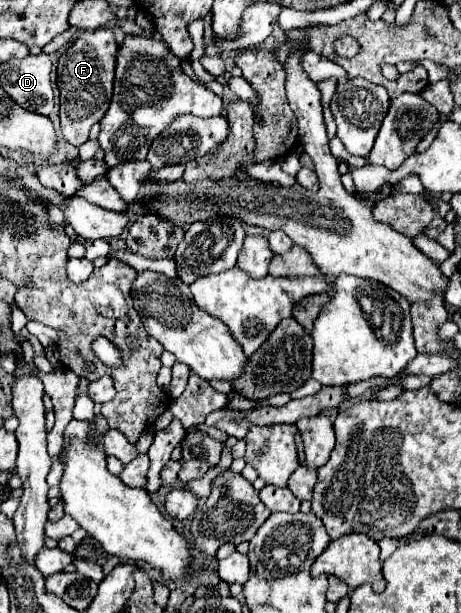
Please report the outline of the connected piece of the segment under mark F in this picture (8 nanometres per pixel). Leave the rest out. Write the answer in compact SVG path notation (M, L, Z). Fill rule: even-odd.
M110 29L84 31L72 47L60 57L58 63L58 89L60 89L60 123L64 139L80 147L88 141L88 133L94 123L98 123L112 99L112 81L114 81L114 65L118 45Z

